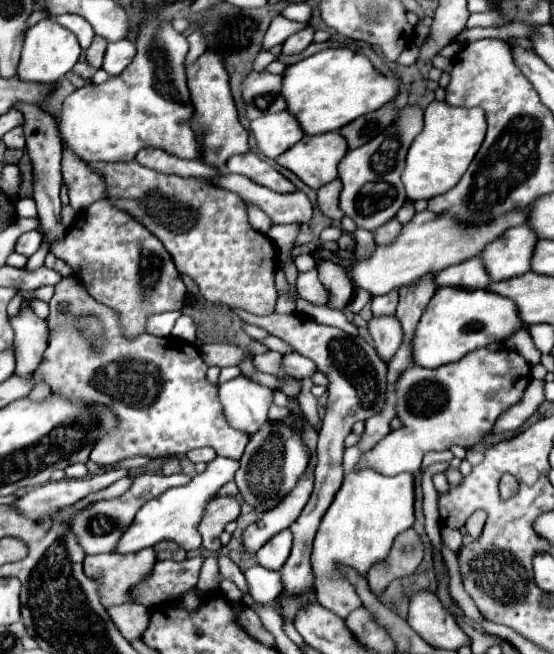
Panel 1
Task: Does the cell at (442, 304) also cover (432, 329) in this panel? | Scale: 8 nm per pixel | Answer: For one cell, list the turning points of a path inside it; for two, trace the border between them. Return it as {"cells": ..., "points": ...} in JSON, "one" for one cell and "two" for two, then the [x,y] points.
{"cells":"one","points":[[442,317]]}

